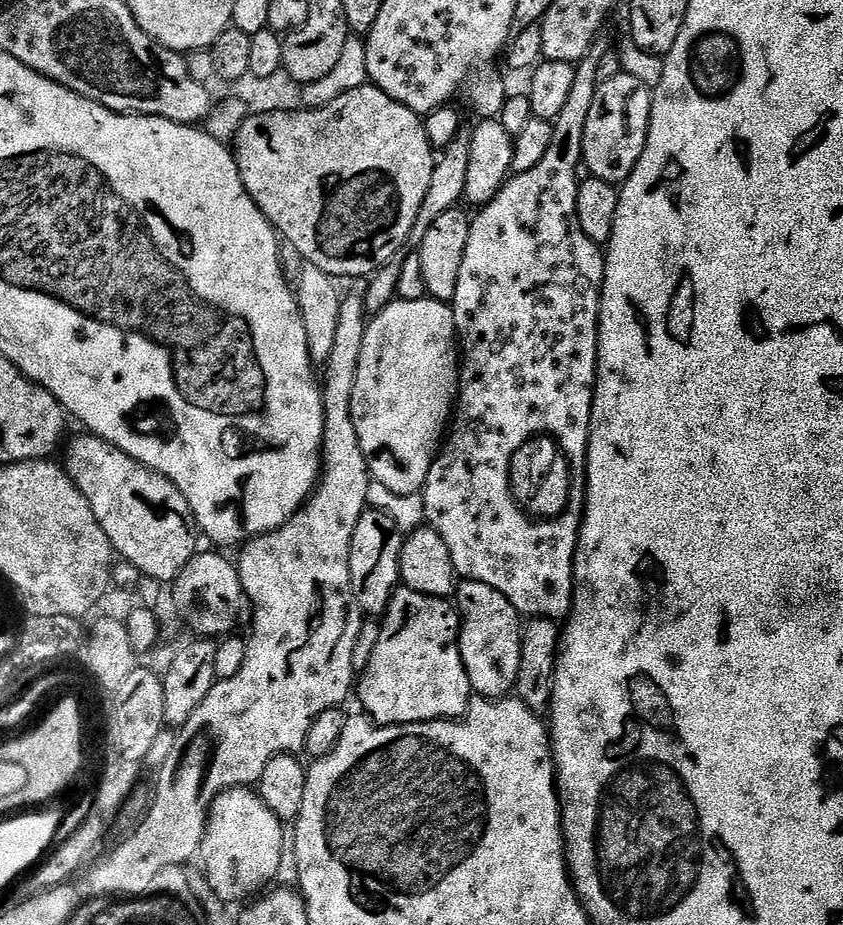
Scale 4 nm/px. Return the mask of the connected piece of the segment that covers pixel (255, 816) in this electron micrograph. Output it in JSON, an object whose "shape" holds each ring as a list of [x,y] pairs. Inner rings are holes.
{"shape":[[[251,787],[231,788],[218,794],[208,810],[208,825],[204,828],[199,855],[204,856],[202,872],[209,886],[223,901],[247,901],[279,874],[284,860],[284,828]]]}

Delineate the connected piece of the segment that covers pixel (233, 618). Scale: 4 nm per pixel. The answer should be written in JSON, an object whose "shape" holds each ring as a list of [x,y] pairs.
{"shape":[[[219,551],[204,552],[193,556],[192,561],[182,569],[180,575],[176,577],[172,588],[172,600],[176,603],[176,612],[184,619],[184,624],[200,638],[224,638],[233,631],[232,628],[240,620],[240,611],[245,611],[246,597],[244,587],[240,581],[240,570],[235,563],[232,564]]]}

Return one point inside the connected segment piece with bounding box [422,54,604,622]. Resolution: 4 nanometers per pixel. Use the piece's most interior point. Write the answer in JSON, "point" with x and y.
{"point":[527,304]}

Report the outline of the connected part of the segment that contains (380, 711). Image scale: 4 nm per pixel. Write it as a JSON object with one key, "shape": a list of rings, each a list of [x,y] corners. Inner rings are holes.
{"shape":[[[405,586],[397,587],[382,617],[378,642],[370,656],[369,665],[358,680],[360,704],[365,708],[361,709],[380,726],[422,724],[429,720],[463,717],[474,699],[474,693],[460,657],[459,630],[459,615],[447,599],[416,593]]]}

